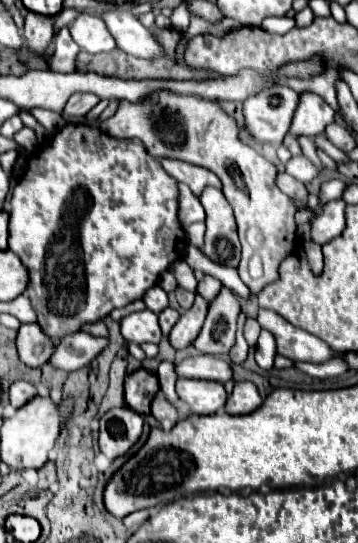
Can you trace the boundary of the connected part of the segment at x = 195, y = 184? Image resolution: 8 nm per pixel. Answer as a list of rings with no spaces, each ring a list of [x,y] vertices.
[[[170,158],[160,160],[160,164],[162,164],[162,168],[164,168],[172,178],[176,178],[178,182],[188,184],[188,188],[192,190],[194,196],[200,196],[206,186],[222,188],[220,178],[214,176],[214,174],[212,174],[210,170],[206,170],[206,168],[198,168],[198,166],[194,166],[194,164],[180,162],[180,160],[170,160]]]

